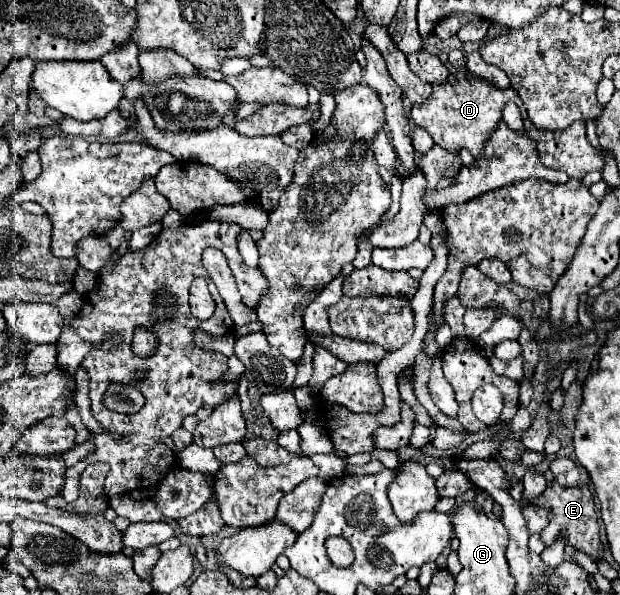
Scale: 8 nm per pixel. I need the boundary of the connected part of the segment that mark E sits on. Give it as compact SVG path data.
M556 481L548 483L542 497L536 497L528 505L544 507L550 511L550 523L540 531L540 539L546 547L550 547L560 535L566 533L566 545L574 547L576 551L584 551L586 555L598 555L602 551L600 535L598 535L598 515L594 511L594 499L588 487L564 487Z

